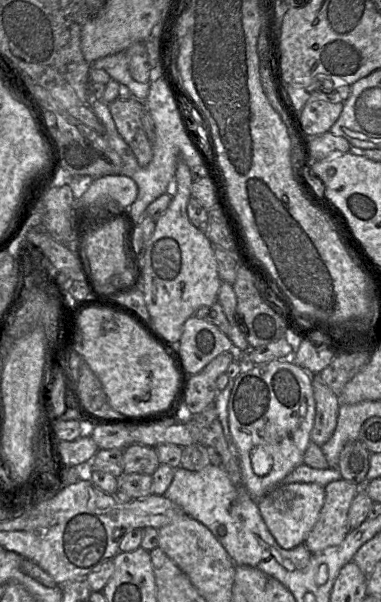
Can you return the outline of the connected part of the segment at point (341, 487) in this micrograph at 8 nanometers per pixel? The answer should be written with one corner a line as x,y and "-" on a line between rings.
340,479
325,486
324,505
304,545
312,553
321,553
339,545
350,532
348,511
360,485

